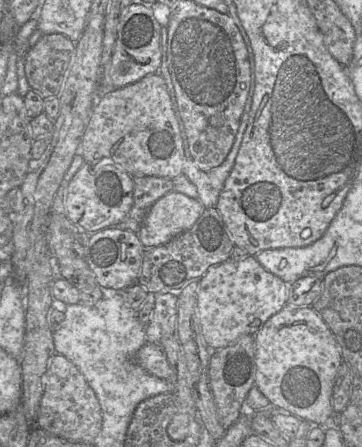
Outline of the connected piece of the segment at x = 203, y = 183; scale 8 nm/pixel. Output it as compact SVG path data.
M251 80L248 98L244 107L241 118L240 127L236 134L233 146L223 163L208 171L201 170L195 163L189 148L188 137L186 130L180 132L183 149L184 149L184 163L183 174L196 186L199 197L198 199L206 207L216 207L219 195L223 189L224 183L228 178L238 155L242 139L247 128L249 115L252 107L254 82Z

